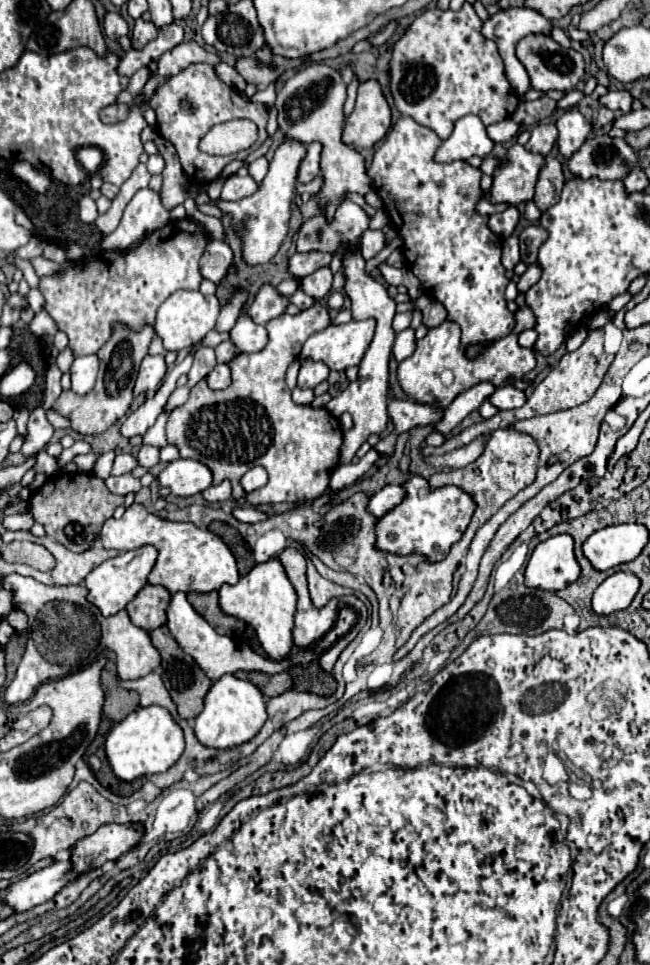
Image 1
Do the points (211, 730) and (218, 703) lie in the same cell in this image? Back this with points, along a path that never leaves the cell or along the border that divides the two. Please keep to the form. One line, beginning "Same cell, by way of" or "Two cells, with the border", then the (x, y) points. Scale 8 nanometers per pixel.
Same cell, by way of (218, 717)

